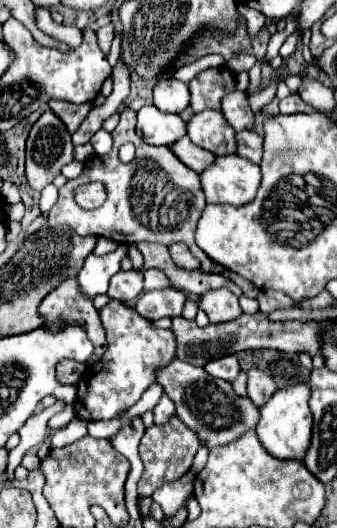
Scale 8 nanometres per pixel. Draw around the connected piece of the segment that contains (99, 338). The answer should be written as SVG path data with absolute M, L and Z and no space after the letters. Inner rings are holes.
M71 278L59 284L59 288L55 288L55 292L51 292L43 300L39 310L45 316L45 324L49 324L51 328L61 328L71 320L87 328L87 336L94 346L93 357L87 361L88 366L98 361L105 353L108 347L105 330L101 326L101 320L93 302L83 298L83 294L79 294L77 278Z

